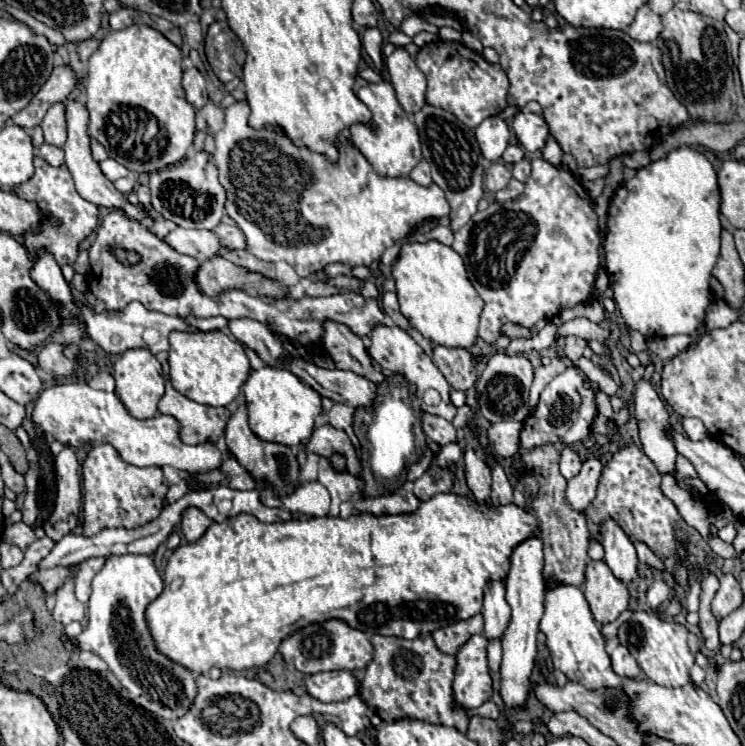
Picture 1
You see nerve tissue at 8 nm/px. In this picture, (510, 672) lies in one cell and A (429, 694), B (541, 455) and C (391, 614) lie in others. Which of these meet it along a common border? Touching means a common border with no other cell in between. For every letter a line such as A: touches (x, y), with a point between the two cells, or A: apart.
A: apart
B: touches (543, 561)
C: touches (512, 552)

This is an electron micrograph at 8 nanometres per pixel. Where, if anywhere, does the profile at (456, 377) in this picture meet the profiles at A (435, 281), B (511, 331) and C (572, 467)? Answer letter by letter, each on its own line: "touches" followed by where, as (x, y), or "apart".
A: touches (454, 348)
B: apart
C: apart

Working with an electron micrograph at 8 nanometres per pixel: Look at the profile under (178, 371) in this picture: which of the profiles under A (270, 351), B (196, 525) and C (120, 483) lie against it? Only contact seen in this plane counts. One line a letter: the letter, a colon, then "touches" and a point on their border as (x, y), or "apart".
A: touches (237, 340)
B: apart
C: apart

